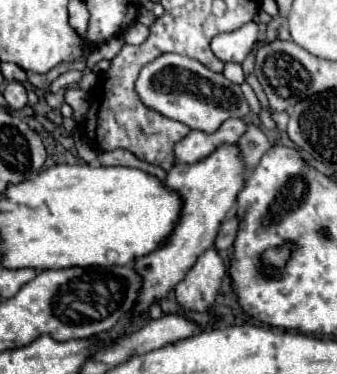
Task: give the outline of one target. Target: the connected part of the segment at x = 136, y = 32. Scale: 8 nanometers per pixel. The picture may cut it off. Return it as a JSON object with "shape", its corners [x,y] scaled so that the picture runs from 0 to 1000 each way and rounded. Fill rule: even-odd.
{"shape":[[[415,59],[386,64],[374,91],[368,91],[368,107],[380,118],[421,118],[433,102],[439,102],[439,75],[427,64],[415,64]]]}

